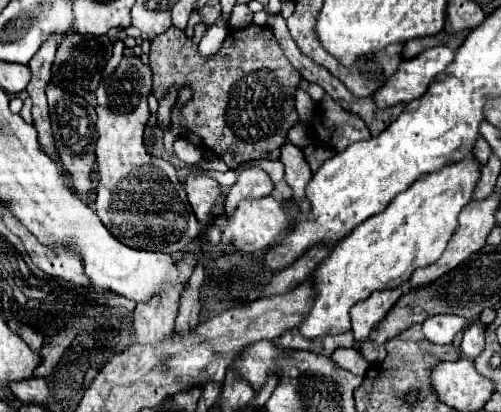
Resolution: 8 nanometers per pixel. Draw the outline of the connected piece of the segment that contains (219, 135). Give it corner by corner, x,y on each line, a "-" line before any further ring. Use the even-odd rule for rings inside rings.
249,25
247,29
229,31
227,39
223,41
221,49
213,57
201,57
199,49
193,41
179,29
169,29
163,35
157,35
151,41
149,51
149,65
153,69
153,93
161,101
173,87
181,91
189,85
193,97
185,105
175,105
169,129
175,137
187,139
199,147
199,141
207,145
213,153
223,157
229,169
239,167
241,161
249,159
279,159
279,147
287,139
287,131
297,123
295,111
295,91
299,87
301,75
283,55
273,31
269,27
-
181,49
189,49
187,55

